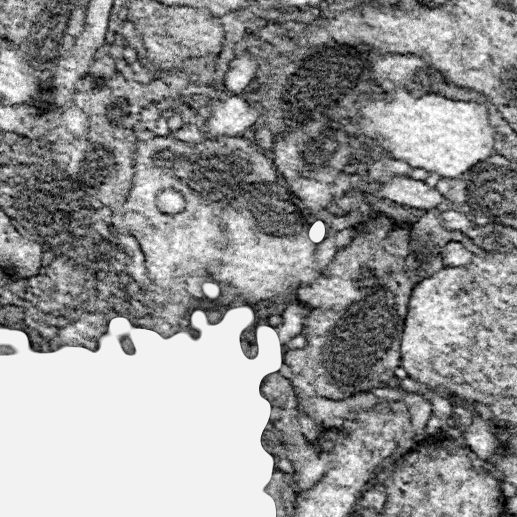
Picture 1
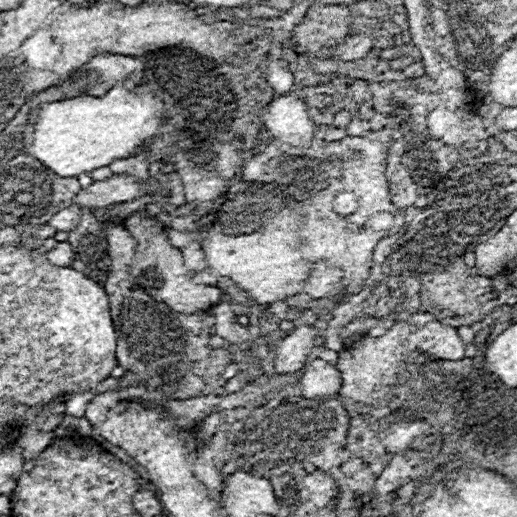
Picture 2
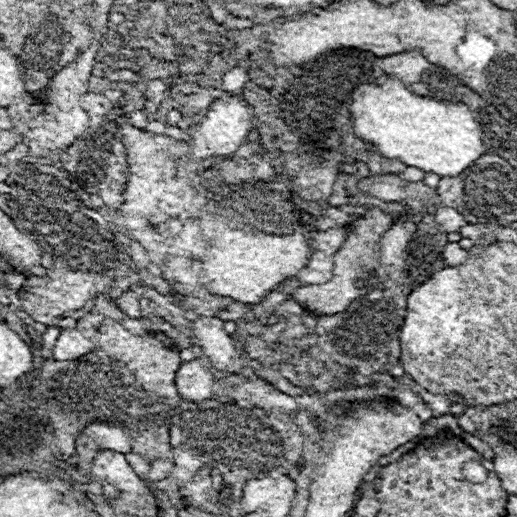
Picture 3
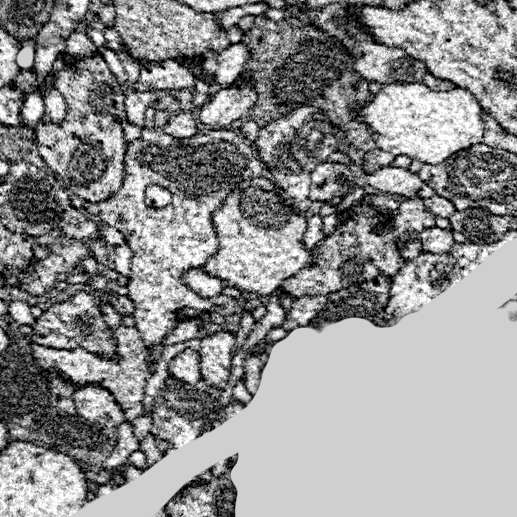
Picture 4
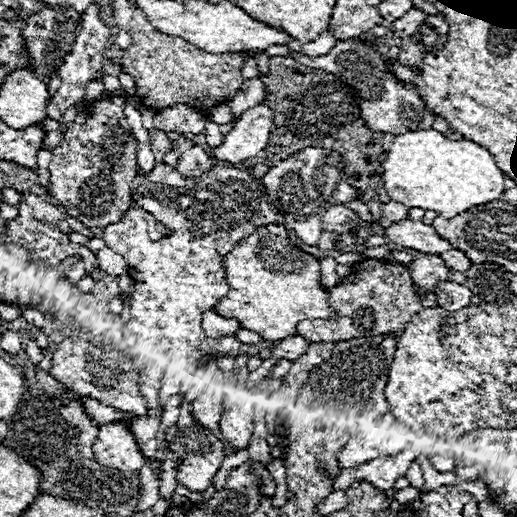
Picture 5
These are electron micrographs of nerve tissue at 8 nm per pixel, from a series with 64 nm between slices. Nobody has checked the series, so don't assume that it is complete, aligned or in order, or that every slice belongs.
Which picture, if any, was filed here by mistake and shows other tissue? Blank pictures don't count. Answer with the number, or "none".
none

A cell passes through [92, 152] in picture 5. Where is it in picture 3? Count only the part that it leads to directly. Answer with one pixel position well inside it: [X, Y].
[97, 159]

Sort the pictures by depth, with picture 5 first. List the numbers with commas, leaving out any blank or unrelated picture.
5, 4, 1, 2, 3

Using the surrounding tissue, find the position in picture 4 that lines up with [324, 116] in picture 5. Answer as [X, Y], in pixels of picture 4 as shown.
[313, 73]

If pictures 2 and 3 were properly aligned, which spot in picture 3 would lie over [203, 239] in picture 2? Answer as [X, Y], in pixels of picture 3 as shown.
[313, 239]

